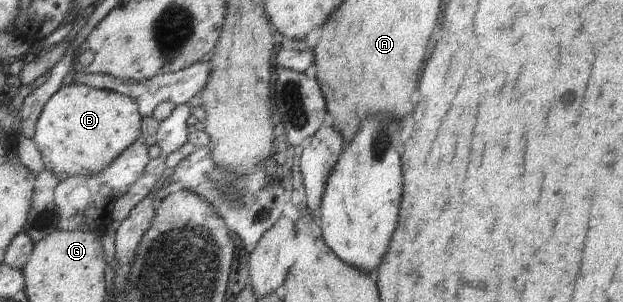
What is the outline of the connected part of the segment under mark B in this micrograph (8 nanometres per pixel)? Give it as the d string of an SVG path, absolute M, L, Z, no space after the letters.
M68 81L63 88L53 95L36 126L35 142L41 151L47 169L51 169L60 181L69 177L90 177L103 172L122 152L143 138L143 116L137 103L121 93L96 89L87 85Z

